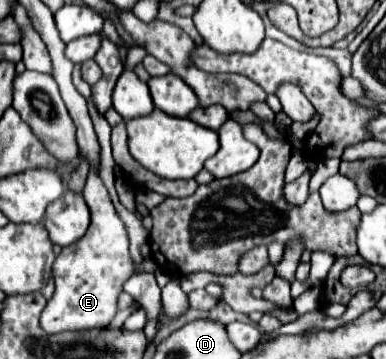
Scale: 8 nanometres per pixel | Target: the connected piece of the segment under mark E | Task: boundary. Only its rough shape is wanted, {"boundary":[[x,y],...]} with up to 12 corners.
{"boundary":[[89,172],[91,228],[53,264],[45,332],[107,326],[133,274],[125,226]]}

